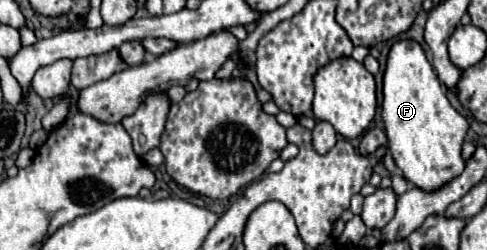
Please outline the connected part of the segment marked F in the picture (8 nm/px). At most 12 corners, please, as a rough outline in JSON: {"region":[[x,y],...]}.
{"region":[[418,43],[390,49],[388,149],[432,193],[462,175],[470,121]]}

